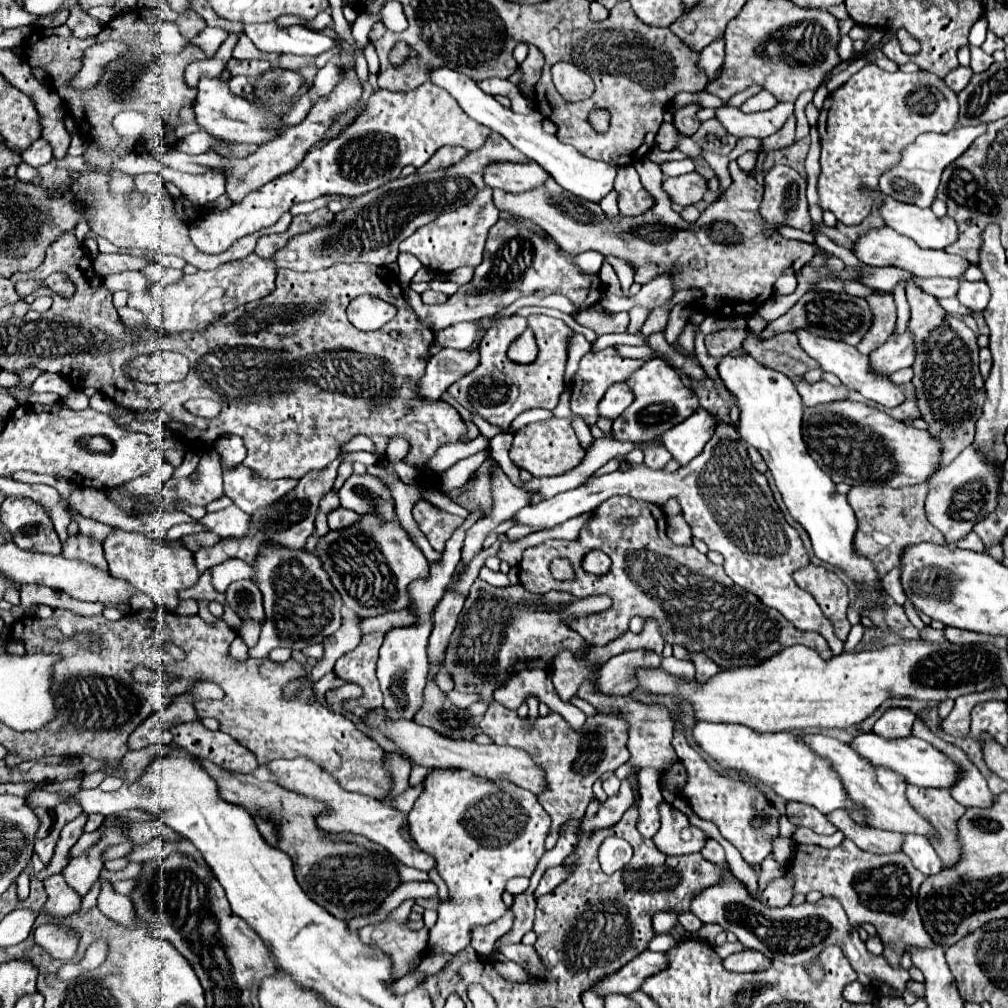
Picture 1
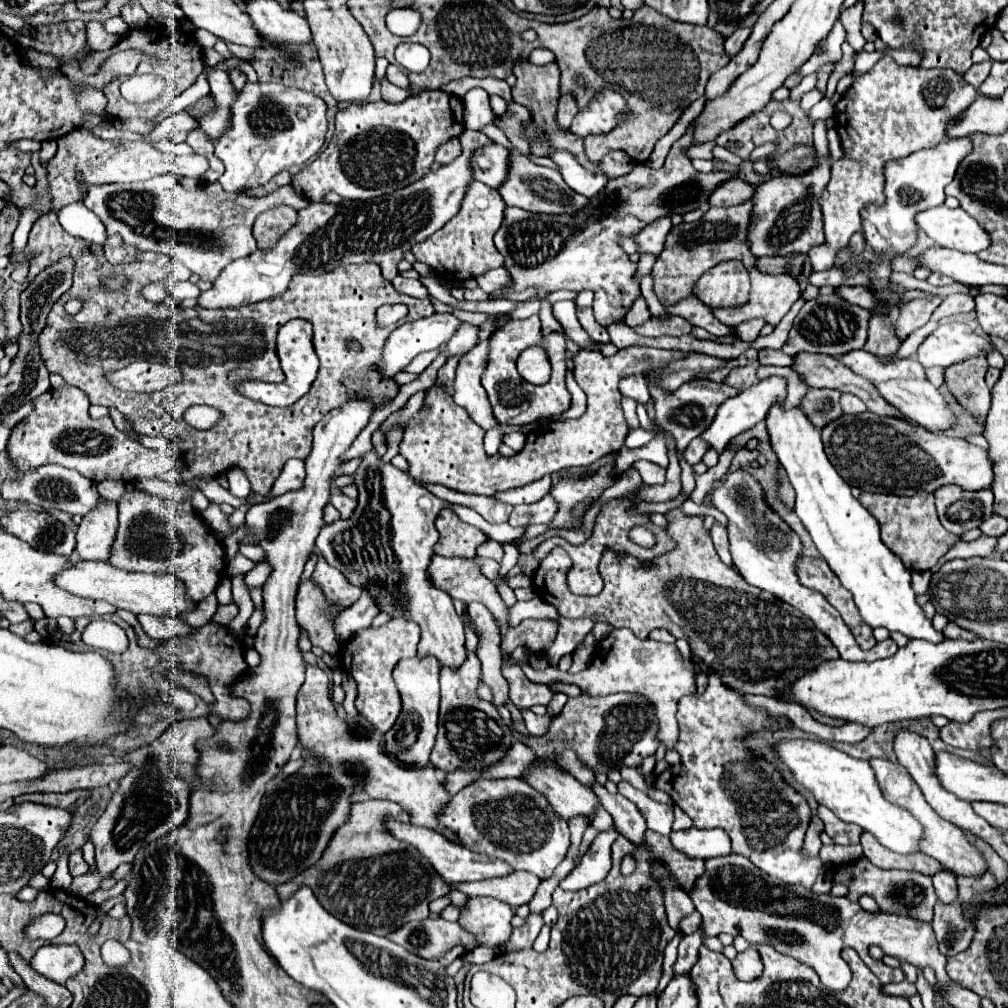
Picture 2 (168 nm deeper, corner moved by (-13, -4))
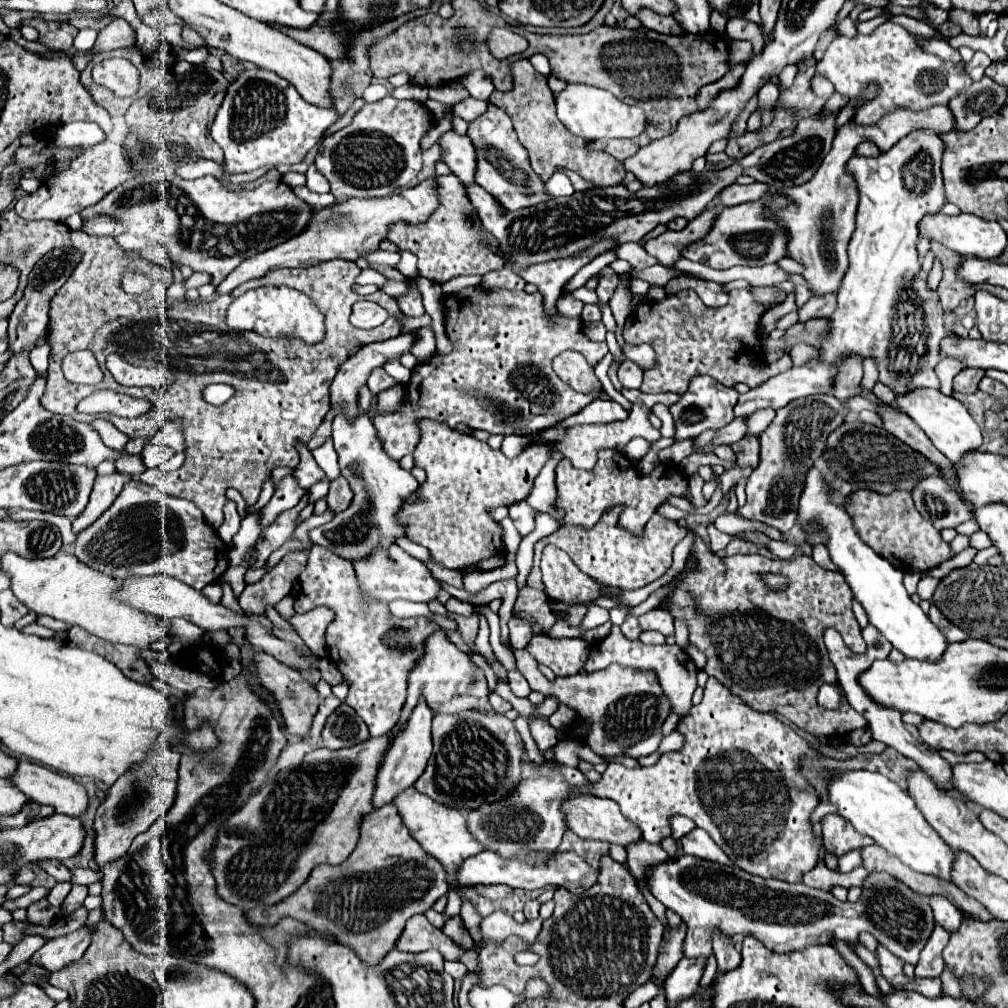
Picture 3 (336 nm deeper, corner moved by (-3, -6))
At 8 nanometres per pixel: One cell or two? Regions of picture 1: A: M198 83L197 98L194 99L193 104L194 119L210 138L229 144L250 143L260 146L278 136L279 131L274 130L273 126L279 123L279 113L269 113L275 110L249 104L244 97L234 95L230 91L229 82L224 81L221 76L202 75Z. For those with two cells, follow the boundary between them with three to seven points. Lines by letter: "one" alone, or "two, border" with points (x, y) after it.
A: one

